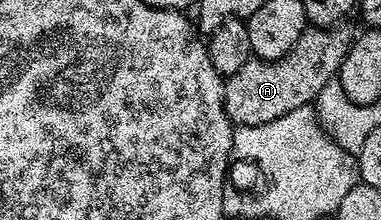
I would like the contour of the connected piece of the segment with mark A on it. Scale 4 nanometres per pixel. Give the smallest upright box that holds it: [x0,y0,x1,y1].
[223,26,353,126]

